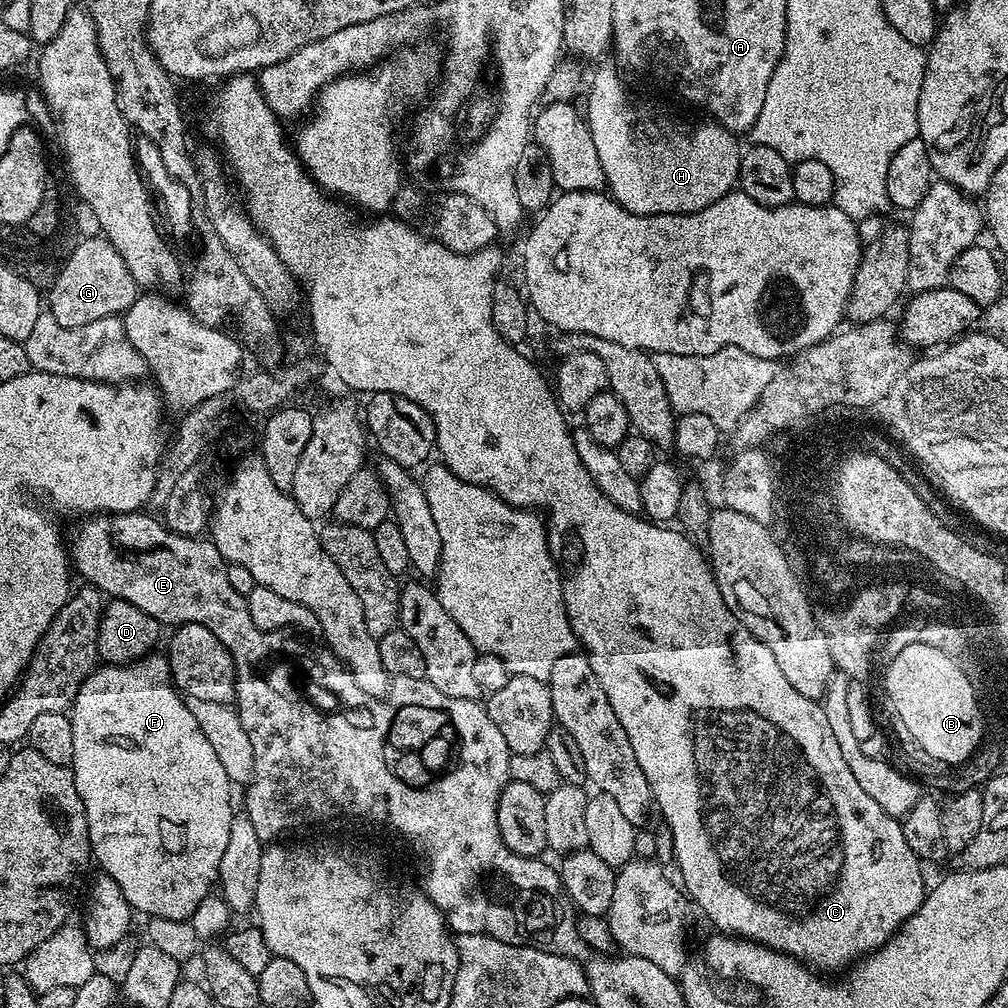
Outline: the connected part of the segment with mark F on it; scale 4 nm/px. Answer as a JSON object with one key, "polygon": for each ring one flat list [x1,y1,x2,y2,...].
{"polygon":[[149,654,143,660,135,660,132,664,104,664,97,667,82,682,72,704,70,715,74,730,74,758,71,762,72,777,78,790,78,798,82,798,82,806,86,810,86,822,90,834,90,846,99,871,105,872,114,882,118,882,118,890,126,898,126,902,137,913,145,912,145,917,174,918,188,920,202,901,213,891,220,875,222,854,226,851,226,842,230,842,230,826,234,809,232,809,232,791,234,785,226,774,218,754,214,754,214,746,206,742,206,734,194,722,194,714,190,714,185,697,181,695,170,679,168,662,163,655]]}

